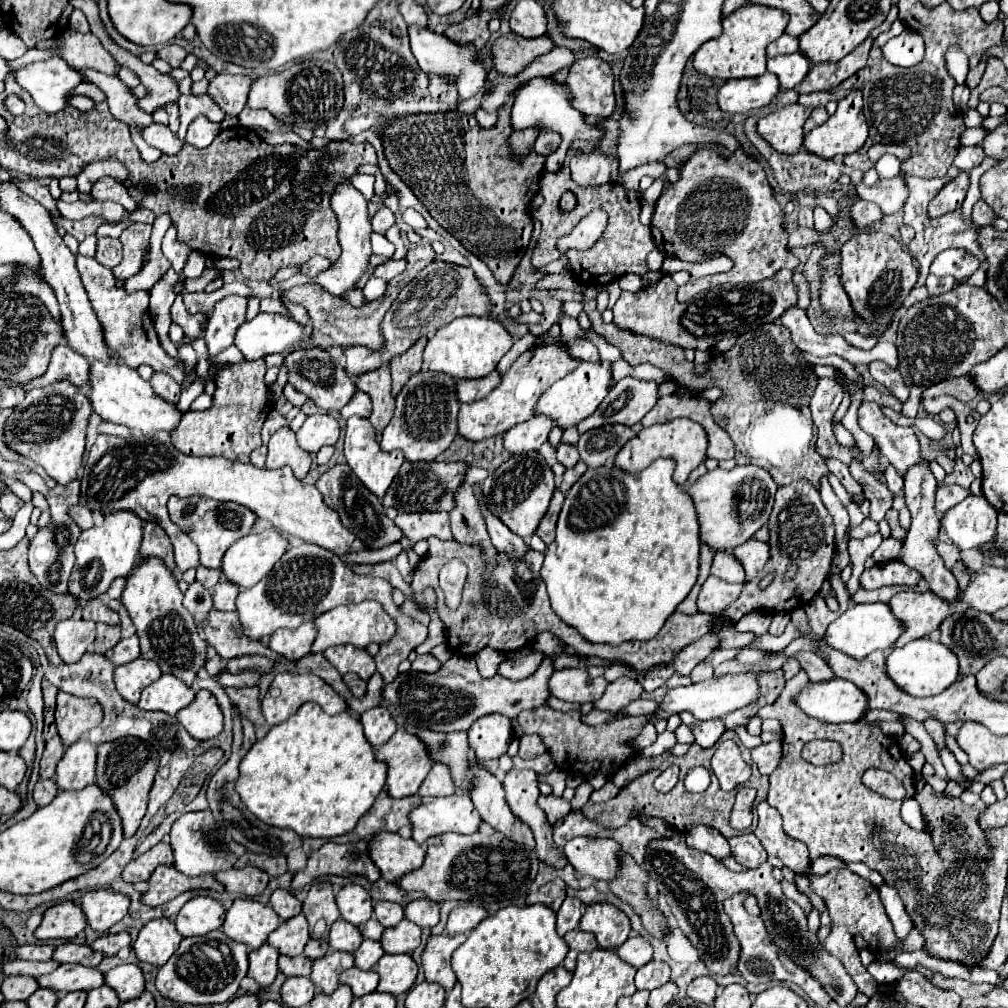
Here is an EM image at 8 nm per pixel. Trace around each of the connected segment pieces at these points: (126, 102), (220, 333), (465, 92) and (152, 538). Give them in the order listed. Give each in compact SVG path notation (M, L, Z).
M83 72L85 78L89 78L91 82L95 82L107 96L107 102L109 102L109 110L111 114L117 118L117 120L123 120L125 124L129 124L131 128L131 136L133 136L133 142L135 146L139 148L139 154L143 160L149 160L149 162L155 162L161 152L153 146L149 146L143 138L143 128L147 128L153 118L151 114L143 112L139 106L137 106L137 98L133 96L131 88L127 84L123 84L123 80L119 76L103 76L101 72Z
M235 294L225 296L215 304L213 314L209 316L205 326L209 356L217 356L219 352L227 350L233 344L239 324L245 322L245 308L247 308L247 298Z
M409 26L409 40L411 40L411 50L413 50L413 56L417 58L419 68L425 74L433 72L447 80L453 80L461 100L469 100L469 98L487 94L493 88L487 78L487 70L483 66L481 54L477 52L473 44L457 44L443 34L435 34L429 28L419 28L419 26Z
M143 522L143 542L141 542L141 552L139 552L139 560L143 558L163 558L165 564L175 570L175 562L173 562L173 546L171 540L167 536L167 532L155 524L155 522Z

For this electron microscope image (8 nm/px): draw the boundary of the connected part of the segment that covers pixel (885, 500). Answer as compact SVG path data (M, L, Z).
M853 458L851 464L849 464L849 470L851 470L851 476L863 486L863 494L871 500L871 514L869 514L869 520L883 520L885 518L885 512L891 508L891 502L893 502L893 494L889 492L889 488L881 482L877 482L871 472L867 472L863 468L863 464L859 464L861 460Z

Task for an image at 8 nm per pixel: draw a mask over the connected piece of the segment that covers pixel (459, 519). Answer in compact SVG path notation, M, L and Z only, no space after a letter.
M463 482L455 494L453 494L453 510L449 512L451 520L451 530L453 538L459 542L469 542L469 544L479 544L487 556L487 566L495 566L495 556L497 550L491 544L487 536L487 528L483 524L483 516L479 510L479 502L473 494L471 484Z

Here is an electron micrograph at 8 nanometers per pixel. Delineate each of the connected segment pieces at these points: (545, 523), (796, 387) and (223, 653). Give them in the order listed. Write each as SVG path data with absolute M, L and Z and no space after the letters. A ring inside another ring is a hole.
M555 488L555 494L553 494L553 498L551 498L549 508L543 516L539 528L537 528L537 534L541 536L541 540L543 540L545 544L551 544L551 542L555 540L556 523L559 510L561 510L561 504L563 504L563 498L565 498L563 492L561 492L559 488Z
M591 299L583 309L593 322L593 330L619 346L623 358L631 366L649 362L661 368L669 380L687 390L721 388L723 396L711 404L711 416L735 442L735 462L739 466L759 464L771 472L779 486L807 478L819 488L819 478L821 474L827 474L827 464L815 450L815 424L809 410L819 378L813 372L815 366L803 358L803 352L795 346L791 332L781 324L781 320L763 324L757 330L739 336L731 350L709 358L705 374L697 374L695 362L689 362L679 346L617 328L615 324L605 324L596 305L596 300Z
M211 610L209 622L203 628L205 640L217 650L221 658L237 658L245 654L261 654L271 658L273 662L281 662L283 658L273 652L267 644L261 640L253 640L249 636L243 636L239 614L233 612L221 612L221 610Z

